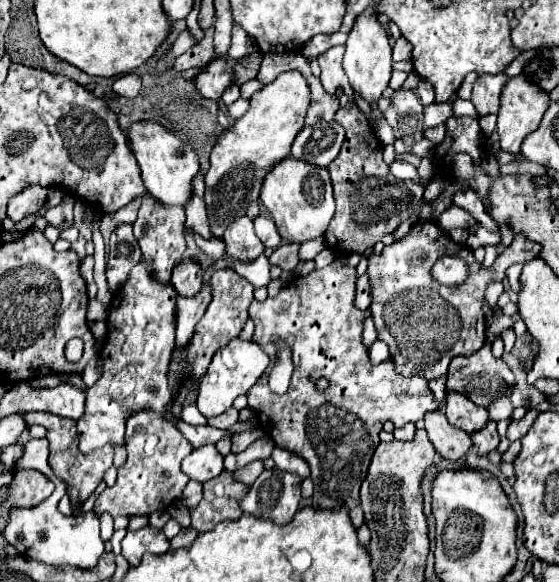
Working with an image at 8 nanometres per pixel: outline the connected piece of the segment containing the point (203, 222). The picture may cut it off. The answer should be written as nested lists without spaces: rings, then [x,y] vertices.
[[[199,174],[197,180],[195,180],[195,190],[193,190],[193,196],[191,196],[191,204],[187,204],[187,208],[185,208],[185,214],[187,214],[187,222],[185,224],[191,226],[205,240],[211,240],[215,236],[211,232],[211,226],[209,226],[209,216],[207,216],[207,208],[205,208],[203,188],[205,188],[203,174]]]

